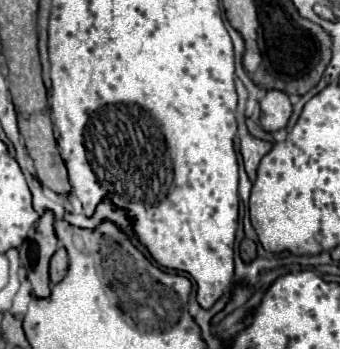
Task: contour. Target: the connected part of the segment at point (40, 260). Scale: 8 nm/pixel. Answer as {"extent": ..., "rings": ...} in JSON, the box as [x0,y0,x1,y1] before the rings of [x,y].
{"extent":[18,210,58,298],"rings":[[[46,210],[38,222],[36,230],[26,242],[18,248],[20,262],[26,268],[28,280],[32,284],[32,292],[38,298],[50,296],[50,280],[48,280],[48,262],[58,248],[58,238],[54,232],[54,214]]]}

